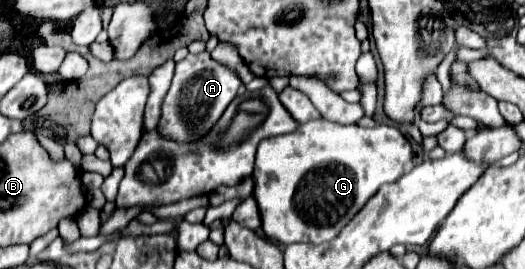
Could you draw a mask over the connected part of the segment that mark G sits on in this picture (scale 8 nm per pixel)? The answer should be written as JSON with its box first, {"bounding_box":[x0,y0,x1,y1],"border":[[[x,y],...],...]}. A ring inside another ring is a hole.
{"bounding_box":[254,119,414,243],"border":[[[312,119],[302,123],[296,131],[264,139],[256,153],[254,165],[254,199],[262,217],[262,231],[268,239],[290,243],[324,243],[332,241],[338,231],[364,207],[364,203],[384,185],[394,183],[406,171],[406,163],[412,161],[414,149],[398,127],[376,125],[372,129],[360,125],[340,125],[324,119]]]}

